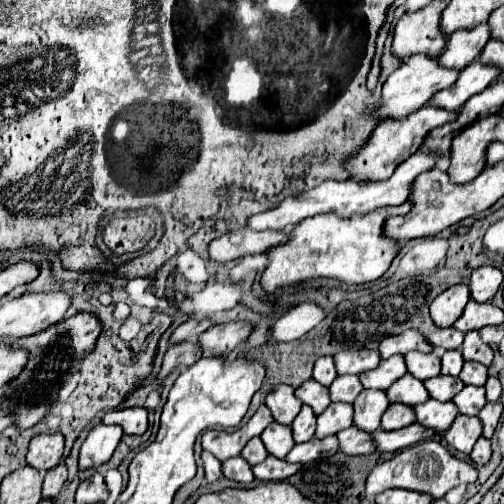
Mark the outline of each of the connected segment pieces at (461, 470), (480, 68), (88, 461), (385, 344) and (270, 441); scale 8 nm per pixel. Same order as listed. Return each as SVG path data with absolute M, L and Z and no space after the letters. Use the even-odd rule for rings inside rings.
M431 440L431 442L421 442L411 448L405 448L395 458L377 464L367 478L367 500L373 500L379 492L385 492L389 488L405 488L413 492L423 492L423 494L429 494L433 500L439 500L451 488L461 486L461 484L473 484L475 480L477 480L475 466L463 460L457 460L439 442Z
M477 58L461 70L459 80L451 88L441 90L441 94L435 94L435 98L431 98L431 104L443 106L445 110L459 110L471 96L485 90L499 74L501 70L497 66L485 66Z
M95 424L87 432L87 438L81 444L79 470L87 470L87 468L107 462L111 454L115 452L117 444L121 442L121 436L123 436L123 430L119 430L119 426Z
M405 330L399 336L391 336L391 338L383 338L379 344L379 356L385 360L393 354L407 354L409 350L417 350L417 352L431 352L433 346L427 346L427 342L423 342L423 334L417 330Z
M277 422L267 426L261 438L267 452L275 458L285 458L285 454L295 446L295 442L291 442L291 426L279 426Z

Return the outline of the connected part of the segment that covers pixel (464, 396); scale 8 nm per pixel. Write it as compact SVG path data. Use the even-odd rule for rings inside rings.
M465 386L455 398L453 398L455 406L459 408L459 414L465 416L477 416L479 410L487 404L483 388L475 388L475 386Z

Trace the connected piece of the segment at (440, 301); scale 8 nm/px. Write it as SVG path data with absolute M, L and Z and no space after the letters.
M465 284L447 288L443 294L439 294L431 302L431 318L435 326L437 328L453 326L453 322L463 314L463 308L467 302L469 302L469 294L467 294Z

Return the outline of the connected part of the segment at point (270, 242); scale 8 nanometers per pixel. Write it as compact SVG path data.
M239 228L233 230L209 244L211 260L215 262L229 262L237 260L247 254L261 254L267 252L271 246L285 244L289 240L289 234L285 232L255 232L251 228Z

